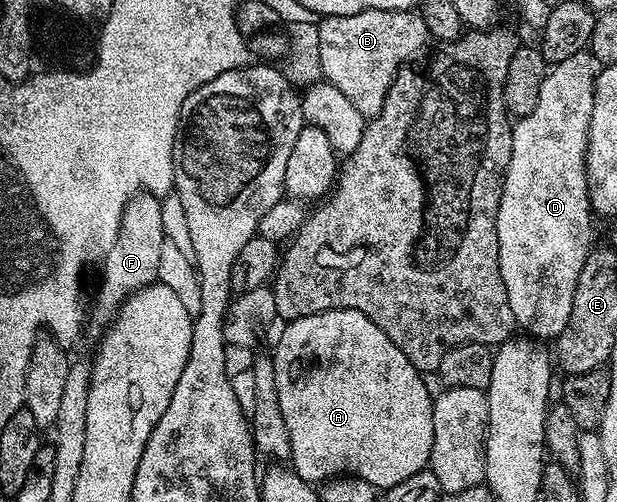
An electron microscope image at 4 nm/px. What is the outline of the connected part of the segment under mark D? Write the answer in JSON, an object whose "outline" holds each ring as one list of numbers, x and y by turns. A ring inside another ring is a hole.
{"outline":[[587,50,577,52,577,56,569,56,569,60,561,60,561,64,550,67,541,84,541,96,537,96,537,108,533,108,529,116,518,119,511,128,511,155,507,174,503,178,501,204,497,208,499,267,501,280,505,280,505,292,509,292,509,308,513,308,516,327,536,340,548,340,547,338,555,340,561,332,565,332,565,324,569,324,569,312,573,312,573,292,577,292,577,276,581,276,581,268,585,268,587,253,593,249,593,241,591,242,593,211,587,187,587,141,589,140,589,120,593,116,596,73,597,63]]}

